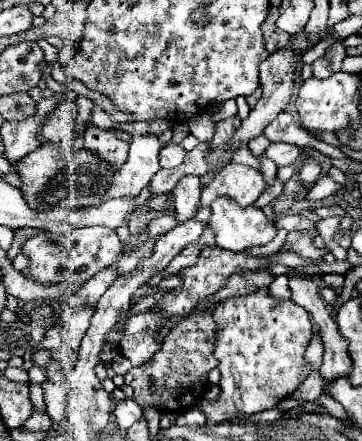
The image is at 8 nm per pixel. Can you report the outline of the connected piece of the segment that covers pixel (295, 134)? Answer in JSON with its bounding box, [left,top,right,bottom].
[263,112,345,158]

